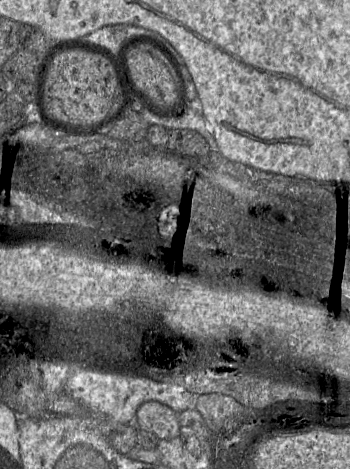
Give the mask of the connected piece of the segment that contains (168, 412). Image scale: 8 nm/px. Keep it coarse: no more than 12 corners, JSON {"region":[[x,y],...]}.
{"region":[[157,401],[140,405],[134,424],[159,440],[180,435],[178,413]]}

